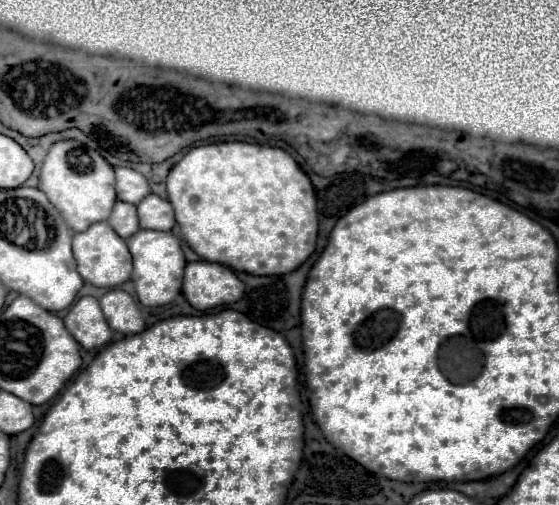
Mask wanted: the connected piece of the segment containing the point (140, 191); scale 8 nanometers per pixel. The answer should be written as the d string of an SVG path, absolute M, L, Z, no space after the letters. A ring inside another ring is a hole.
M116 168L116 194L118 200L138 204L144 196L150 194L150 186L140 172L132 168Z

